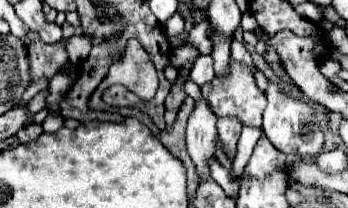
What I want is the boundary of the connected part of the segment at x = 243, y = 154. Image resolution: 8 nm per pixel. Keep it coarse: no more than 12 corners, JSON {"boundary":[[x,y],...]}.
{"boundary":[[243,127],[237,157],[235,179],[243,179],[245,165],[261,135],[257,127]]}

